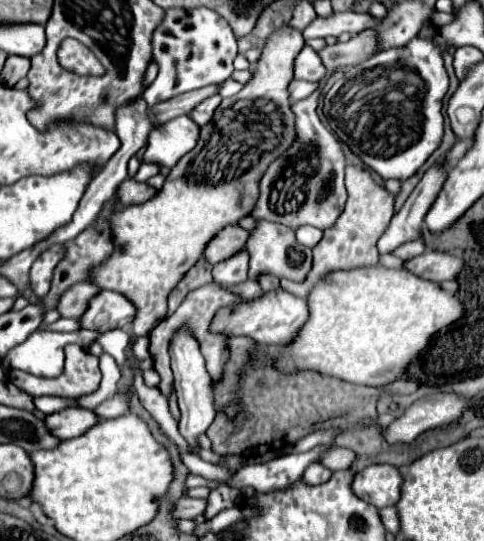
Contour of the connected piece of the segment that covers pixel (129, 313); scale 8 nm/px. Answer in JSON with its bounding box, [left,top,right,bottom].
[81,290,137,332]

